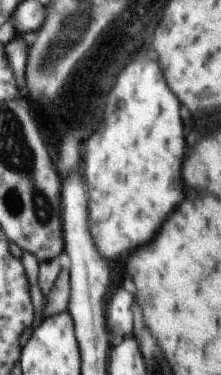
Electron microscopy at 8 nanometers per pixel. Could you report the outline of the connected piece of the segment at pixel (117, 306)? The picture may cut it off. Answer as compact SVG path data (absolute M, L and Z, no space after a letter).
M117 289L107 301L106 325L115 335L129 335L133 331L133 295L125 289Z

